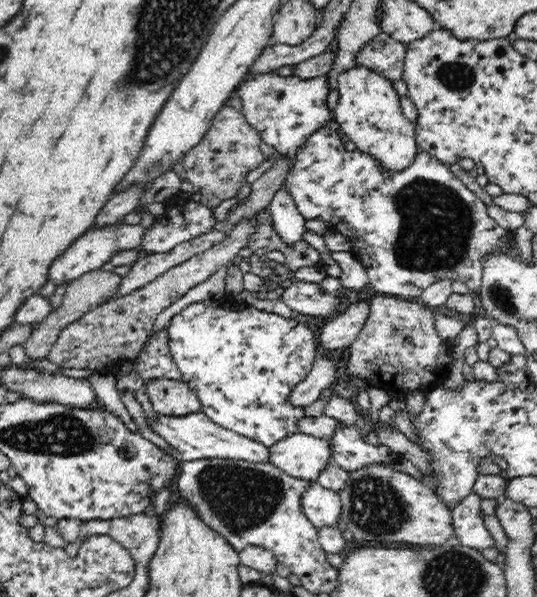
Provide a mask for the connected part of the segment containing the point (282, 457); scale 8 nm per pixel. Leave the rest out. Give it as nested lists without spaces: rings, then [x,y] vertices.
[[[301,432],[293,433],[269,447],[267,462],[287,473],[288,476],[311,482],[317,479],[325,465],[331,464],[331,444],[325,438],[316,438]]]

